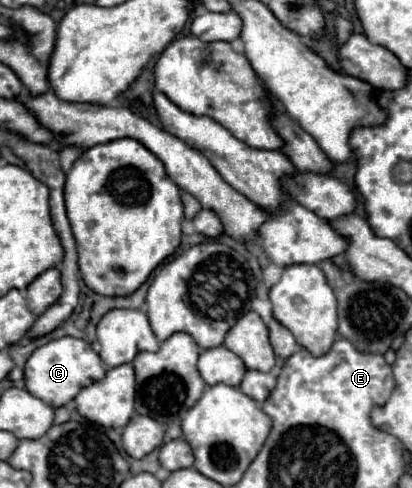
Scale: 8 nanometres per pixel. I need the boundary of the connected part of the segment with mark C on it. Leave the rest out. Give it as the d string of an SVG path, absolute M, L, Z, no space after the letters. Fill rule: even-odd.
M61 337L53 339L41 347L37 347L25 363L25 385L29 393L41 397L53 409L69 403L85 385L99 381L105 377L105 365L101 357L91 349L89 343L77 337Z

